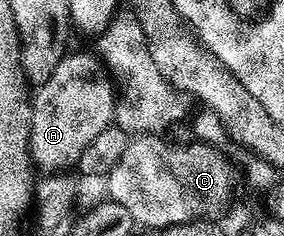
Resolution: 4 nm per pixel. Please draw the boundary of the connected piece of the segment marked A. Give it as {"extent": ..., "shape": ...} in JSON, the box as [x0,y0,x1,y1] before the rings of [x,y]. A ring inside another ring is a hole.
{"extent":[28,52,118,171],"shape":[[[69,52],[64,55],[58,68],[50,72],[50,80],[35,87],[30,98],[32,115],[28,153],[37,171],[71,171],[79,163],[82,151],[90,145],[90,140],[113,125],[118,103],[112,95],[111,80],[99,57]]]}

